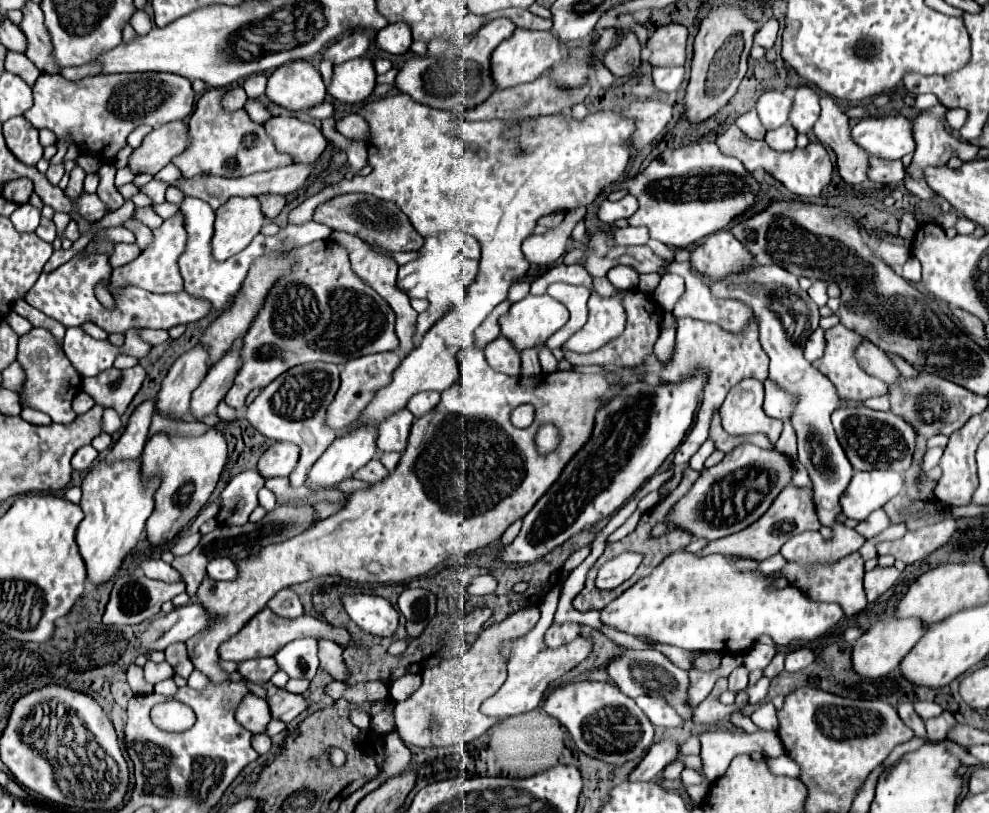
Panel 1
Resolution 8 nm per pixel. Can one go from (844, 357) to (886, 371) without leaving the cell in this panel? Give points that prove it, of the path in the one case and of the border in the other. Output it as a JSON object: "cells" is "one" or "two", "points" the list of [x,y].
{"cells":"two","points":[[863,339],[854,351],[855,360],[866,373],[884,381],[887,385]]}

